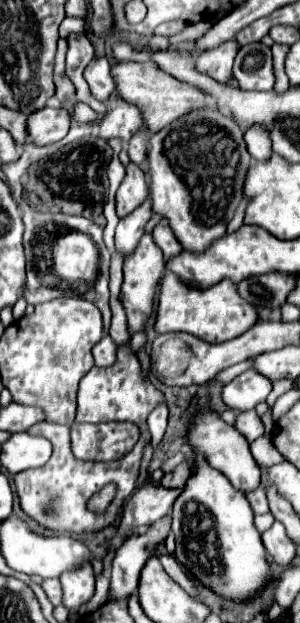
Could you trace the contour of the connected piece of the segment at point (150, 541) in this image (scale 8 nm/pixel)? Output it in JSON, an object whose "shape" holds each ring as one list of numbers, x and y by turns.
{"shape":[[164,516,158,522,150,524,148,530,140,536,128,536,116,548,112,560,112,582,110,598,126,598,138,590,138,578,150,556,156,554,158,546,166,540,170,532,172,516]]}

